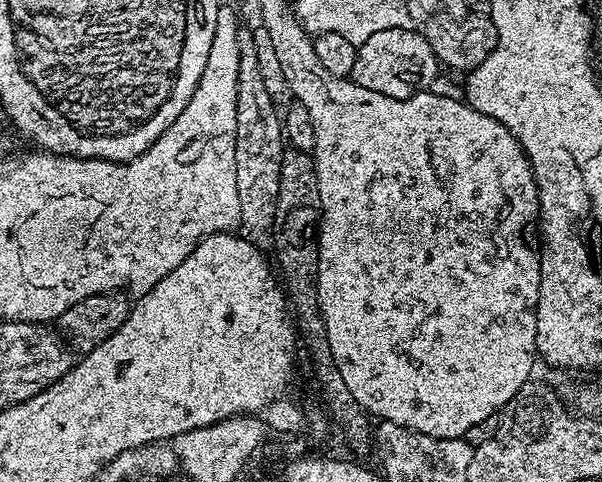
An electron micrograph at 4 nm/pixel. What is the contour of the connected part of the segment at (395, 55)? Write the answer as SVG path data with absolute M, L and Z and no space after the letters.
M413 28L379 31L363 40L357 51L349 80L360 87L368 87L368 91L380 91L380 95L388 95L392 99L408 99L429 90L440 70L440 62L428 39L421 37Z

